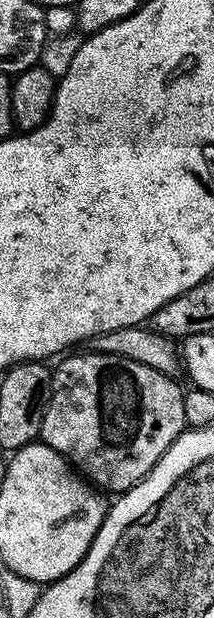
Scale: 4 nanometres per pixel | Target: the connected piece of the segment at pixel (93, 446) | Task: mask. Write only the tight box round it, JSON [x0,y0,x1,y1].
[39,352,185,492]

